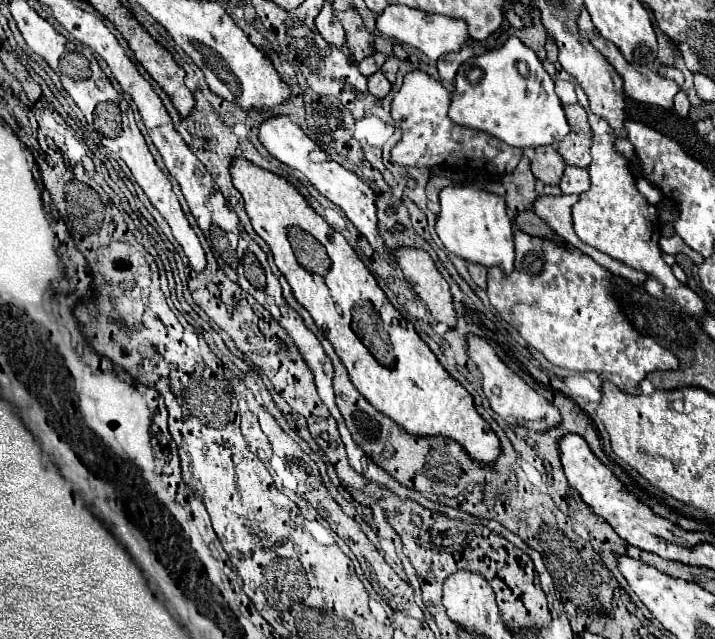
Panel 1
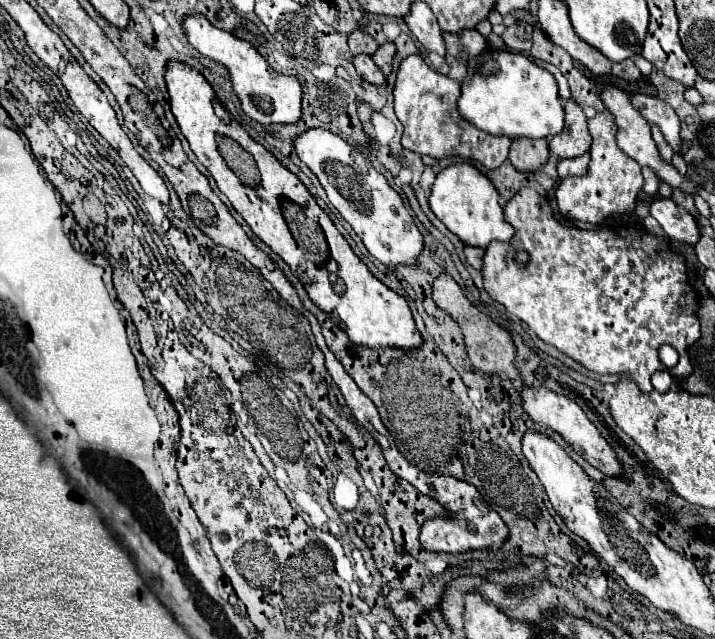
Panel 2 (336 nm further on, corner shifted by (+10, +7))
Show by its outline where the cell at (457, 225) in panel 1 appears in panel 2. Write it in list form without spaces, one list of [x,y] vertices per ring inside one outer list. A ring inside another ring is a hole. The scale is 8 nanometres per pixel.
[[[468,162],[452,164],[444,168],[440,174],[436,174],[428,202],[436,218],[468,246],[486,248],[494,240],[508,242],[514,236],[514,228],[502,216],[494,184]]]

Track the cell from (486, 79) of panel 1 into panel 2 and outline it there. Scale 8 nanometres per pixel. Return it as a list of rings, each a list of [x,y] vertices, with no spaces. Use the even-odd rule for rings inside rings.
[[[484,50],[482,54],[470,58],[468,76],[462,82],[462,96],[458,98],[458,112],[462,118],[468,118],[470,124],[486,130],[492,136],[528,136],[528,138],[548,138],[558,134],[564,128],[564,110],[558,100],[558,86],[554,76],[530,62],[518,52],[506,50]]]

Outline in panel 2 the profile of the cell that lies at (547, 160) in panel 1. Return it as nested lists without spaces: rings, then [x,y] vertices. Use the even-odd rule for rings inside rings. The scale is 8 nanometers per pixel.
[[[514,138],[510,146],[510,162],[520,172],[536,172],[548,162],[546,138]]]

